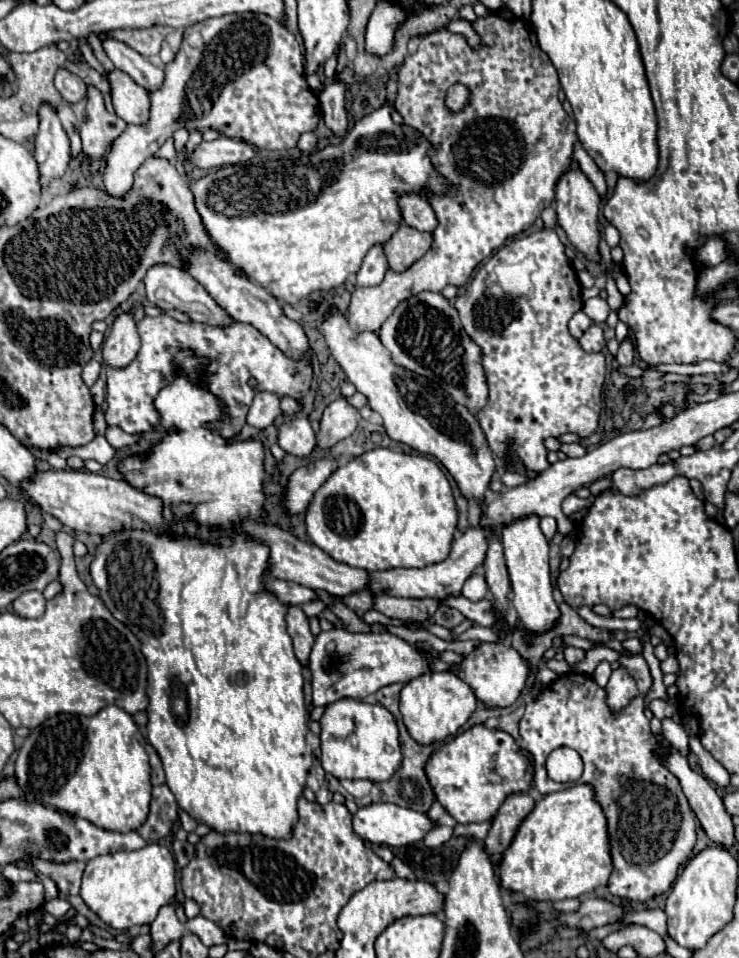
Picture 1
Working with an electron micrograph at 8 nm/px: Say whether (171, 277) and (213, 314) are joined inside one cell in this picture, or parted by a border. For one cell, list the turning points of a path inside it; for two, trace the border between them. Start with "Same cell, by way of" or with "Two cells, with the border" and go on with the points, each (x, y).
Same cell, by way of (211, 307)

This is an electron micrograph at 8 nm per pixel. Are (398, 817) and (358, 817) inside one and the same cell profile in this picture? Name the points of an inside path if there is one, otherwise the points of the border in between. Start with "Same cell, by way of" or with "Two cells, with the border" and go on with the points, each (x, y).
Same cell, by way of (389, 820)

